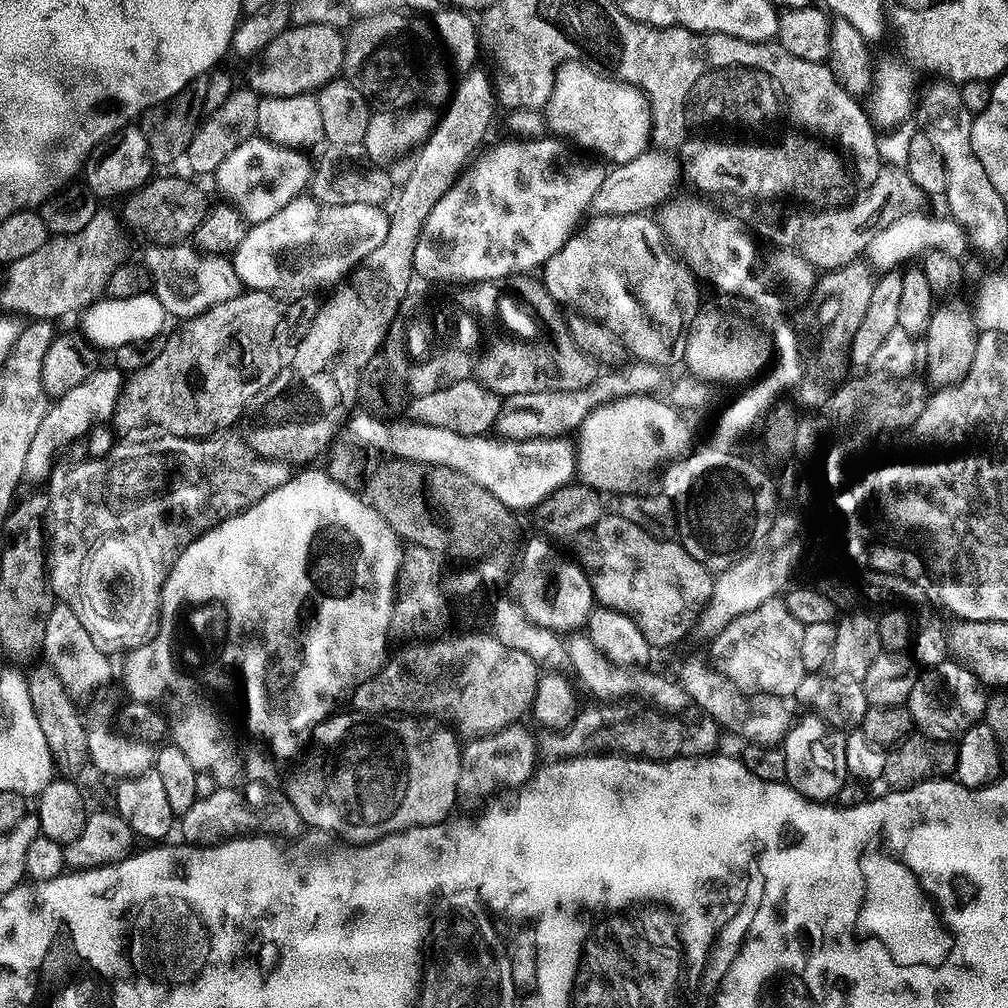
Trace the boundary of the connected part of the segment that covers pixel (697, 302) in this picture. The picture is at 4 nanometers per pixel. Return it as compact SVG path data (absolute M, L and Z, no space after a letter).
M641 214L639 216L595 216L589 219L590 222L584 229L581 227L579 230L574 231L564 241L563 246L542 265L542 279L546 290L553 296L557 304L573 312L581 312L584 316L589 316L591 320L597 320L602 326L606 326L606 330L610 330L620 339L622 346L628 351L629 357L645 360L648 364L669 366L668 364L674 363L675 360L677 362L683 361L690 322L694 322L698 310L702 307L702 299L700 300L701 285L696 277L692 275L688 265L670 247L664 235L663 227L657 221L655 224L650 217L651 215Z

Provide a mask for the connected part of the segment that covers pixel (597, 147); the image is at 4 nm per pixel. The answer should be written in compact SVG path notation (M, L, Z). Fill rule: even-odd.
M565 62L556 70L556 81L546 105L546 124L556 130L557 137L571 142L577 149L589 148L592 151L589 153L599 154L605 161L612 160L608 162L613 165L630 162L641 156L649 147L650 109L644 93L633 88L631 84L625 84L616 78L607 78L575 62Z

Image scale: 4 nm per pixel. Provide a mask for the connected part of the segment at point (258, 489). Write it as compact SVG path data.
M224 430L215 436L202 436L199 438L193 438L191 436L169 436L167 434L157 435L157 440L124 440L121 442L113 443L109 452L102 457L83 458L77 464L60 464L57 463L52 469L52 475L48 477L46 481L46 495L48 498L48 514L46 517L46 532L50 537L50 551L46 556L46 563L48 566L48 583L52 589L52 595L57 601L66 606L70 606L70 610L74 610L74 614L78 617L78 622L82 622L82 626L86 626L86 634L90 634L90 638L94 638L94 646L98 646L98 650L107 652L109 654L115 654L115 652L121 652L121 654L127 654L132 651L133 648L140 648L143 644L147 644L152 639L153 631L160 619L160 595L162 594L162 586L166 582L166 578L170 574L170 570L174 566L174 562L178 562L178 558L182 554L182 550L186 550L186 546L190 546L190 542L194 542L202 534L206 534L214 526L218 526L226 518L230 518L234 514L238 514L243 508L249 508L254 502L258 502L262 498L266 498L266 494L270 494L270 490L278 490L278 486L282 486L286 483L291 476L294 475L293 465L287 460L269 460L266 456L259 456L250 445L243 435L237 434L235 431Z

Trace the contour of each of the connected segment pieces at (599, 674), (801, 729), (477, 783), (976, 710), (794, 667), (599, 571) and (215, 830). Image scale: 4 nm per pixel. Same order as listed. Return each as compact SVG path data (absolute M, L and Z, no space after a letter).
M576 630L565 635L562 647L567 667L572 667L571 675L574 677L575 683L581 689L584 687L592 695L589 697L595 698L597 701L624 702L631 698L633 701L643 702L673 714L681 713L682 708L689 707L690 701L679 685L672 685L670 682L658 678L655 672L647 667L627 668L621 664L610 662L610 658L606 658L606 654L599 652L594 646L594 642L590 642L590 638L583 631Z
M801 715L784 735L782 741L782 751L786 758L784 780L795 792L808 800L832 802L837 799L839 790L850 778L846 766L845 733L839 728L833 728L821 716L807 715L804 717Z
M524 722L507 724L486 736L471 737L460 750L459 795L488 798L495 793L492 792L495 788L514 790L524 784L538 767L536 737L537 733L531 732Z
M947 658L941 664L925 667L917 675L914 690L910 690L906 707L912 716L913 725L925 735L956 738L984 720L987 705L985 685L981 683L975 672L967 664Z
M779 595L772 596L750 614L734 618L734 622L711 637L711 666L736 684L757 684L760 687L757 689L765 696L793 695L798 690L798 682L802 682L806 674L802 666L803 629L798 618L786 610L783 599Z
M615 514L601 515L600 521L596 523L583 536L579 537L578 545L580 544L580 556L578 555L579 563L582 565L585 572L590 574L592 582L592 595L597 605L609 608L610 610L618 610L622 614L626 614L638 626L638 630L642 630L642 634L648 639L649 645L652 646L674 646L678 640L682 639L691 628L697 627L700 615L704 607L710 602L712 597L712 582L714 579L713 573L706 567L702 566L702 562L698 562L694 558L690 558L690 554L686 554L686 550L679 542L672 538L661 538L651 536L646 530L642 530L640 526L617 516Z
M248 782L245 788L219 786L206 797L196 797L194 806L186 810L178 820L178 832L189 844L215 844L221 838L252 834L284 834L301 827L298 810L290 802L287 791L280 792L271 783Z

